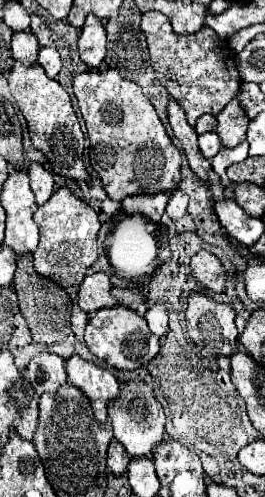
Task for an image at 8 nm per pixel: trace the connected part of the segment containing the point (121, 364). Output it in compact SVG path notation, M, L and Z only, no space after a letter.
M125 306L101 308L97 314L91 314L85 328L85 344L99 360L107 362L117 370L137 370L159 352L159 338L151 334L145 318L137 316Z

